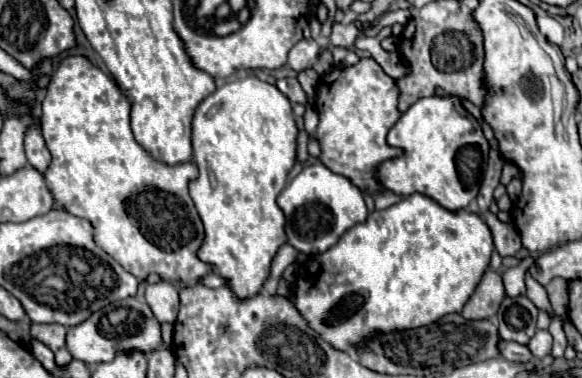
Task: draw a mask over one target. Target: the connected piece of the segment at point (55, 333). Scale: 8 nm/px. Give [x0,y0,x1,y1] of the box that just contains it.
[31,324,67,352]

